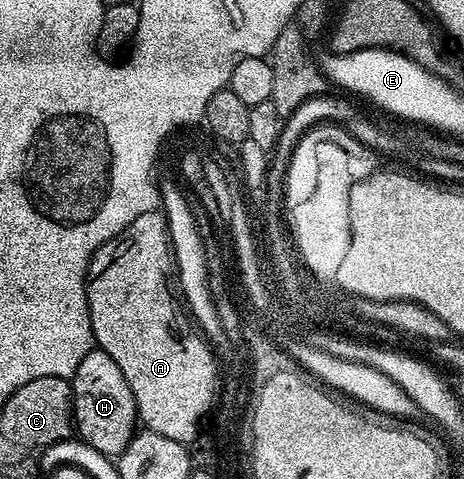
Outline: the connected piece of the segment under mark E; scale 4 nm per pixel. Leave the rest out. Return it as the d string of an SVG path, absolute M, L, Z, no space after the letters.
M367 48L361 52L350 54L327 54L319 57L320 71L329 81L348 92L357 92L368 100L373 100L380 108L400 116L401 121L417 121L427 123L428 98L426 98L426 80L434 84L432 80L436 76L416 64L408 56L402 56L399 52L389 52L386 48Z

